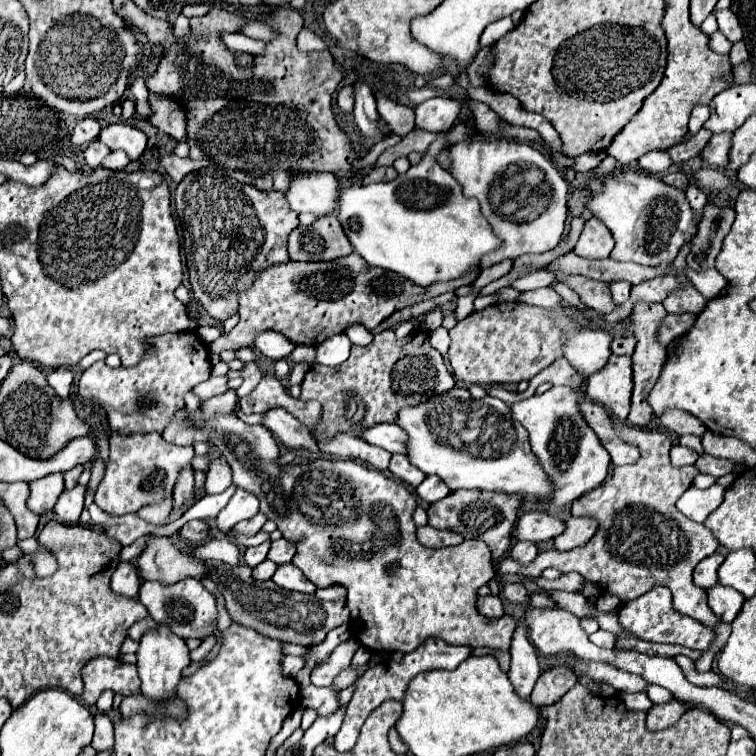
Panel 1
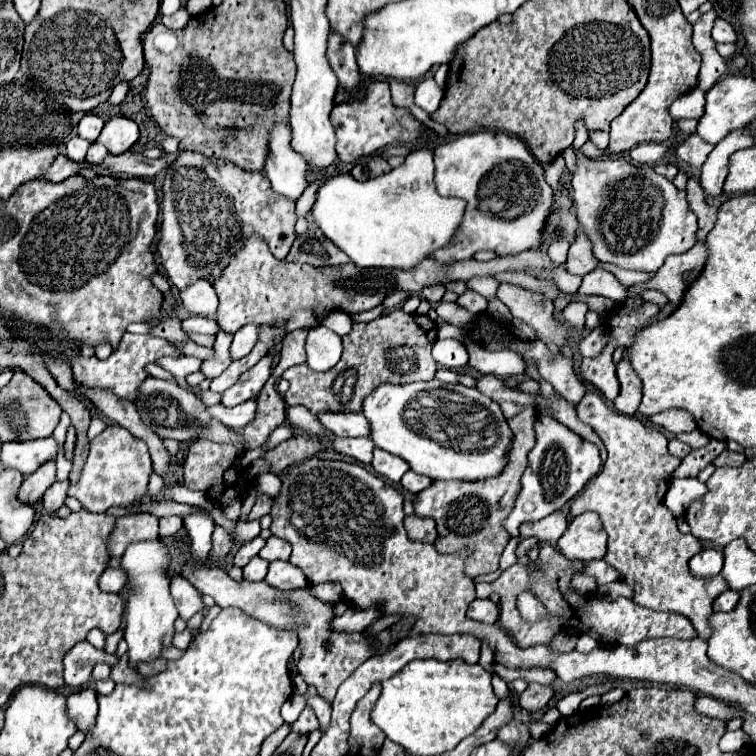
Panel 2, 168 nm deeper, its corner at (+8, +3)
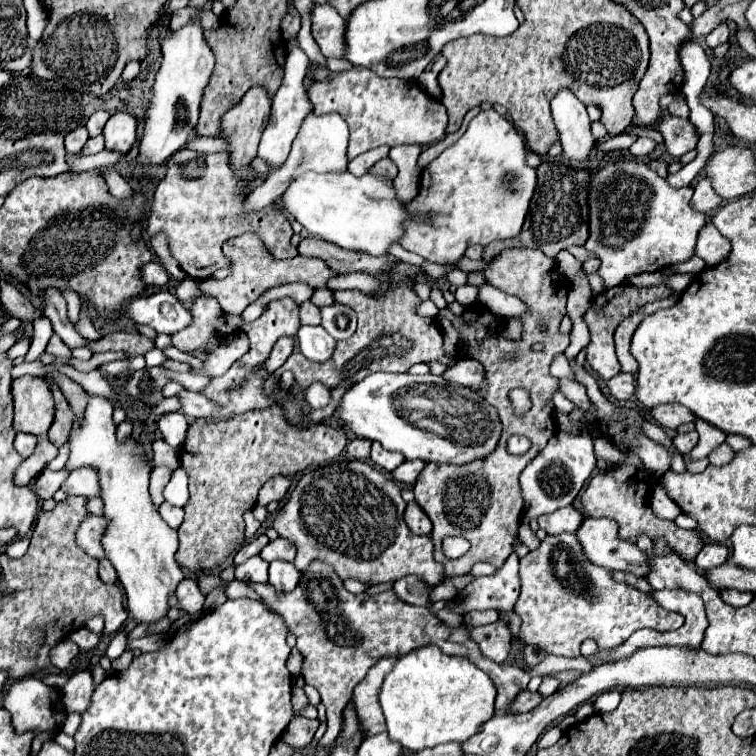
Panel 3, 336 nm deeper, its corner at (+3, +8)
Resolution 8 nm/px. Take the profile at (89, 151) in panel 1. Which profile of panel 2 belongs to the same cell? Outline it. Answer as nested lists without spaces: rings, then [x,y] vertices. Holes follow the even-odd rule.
[[[74,136],[74,138],[66,144],[66,156],[72,158],[72,160],[76,160],[76,162],[82,162],[84,156],[86,156],[88,146],[90,146],[88,140],[84,140],[84,138],[80,138],[80,136]]]

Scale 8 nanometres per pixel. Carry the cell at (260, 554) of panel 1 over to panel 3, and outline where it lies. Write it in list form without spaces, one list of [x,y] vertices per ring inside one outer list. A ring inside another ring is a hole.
[[[259,535],[257,539],[253,539],[251,543],[247,543],[247,545],[243,545],[237,553],[235,553],[235,565],[239,565],[239,563],[245,563],[249,557],[253,557],[253,555],[257,555],[265,545],[269,543],[269,537],[267,535]]]

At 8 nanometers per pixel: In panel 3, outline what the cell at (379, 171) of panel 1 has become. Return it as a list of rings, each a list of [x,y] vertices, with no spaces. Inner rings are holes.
[[[385,157],[385,159],[381,159],[381,161],[377,161],[371,169],[369,169],[369,173],[371,175],[377,175],[377,173],[385,173],[387,177],[393,177],[393,175],[397,175],[397,165],[389,159],[389,157]]]

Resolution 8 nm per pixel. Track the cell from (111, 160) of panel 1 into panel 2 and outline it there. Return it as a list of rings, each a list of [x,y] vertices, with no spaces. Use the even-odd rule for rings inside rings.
[[[94,142],[90,148],[88,148],[88,154],[86,154],[86,162],[92,162],[92,164],[96,164],[96,162],[102,162],[102,158],[108,154],[108,150],[102,146],[102,144],[98,144],[98,142]]]

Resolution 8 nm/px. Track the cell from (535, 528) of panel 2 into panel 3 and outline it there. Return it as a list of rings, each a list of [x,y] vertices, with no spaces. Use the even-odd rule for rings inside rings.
[[[563,507],[549,515],[539,517],[539,527],[547,531],[547,535],[559,535],[565,531],[575,531],[583,521],[583,515],[575,507]]]

